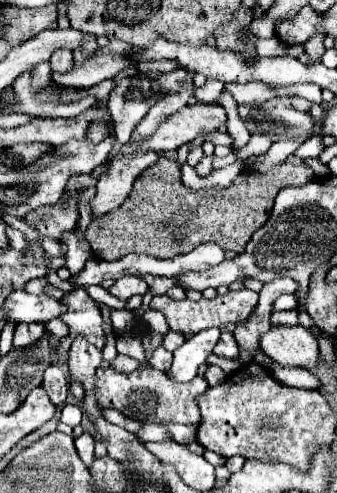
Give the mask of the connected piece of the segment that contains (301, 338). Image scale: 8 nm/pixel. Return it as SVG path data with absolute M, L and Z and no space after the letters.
M302 326L270 328L262 336L262 352L284 368L314 368L320 362L318 340Z

